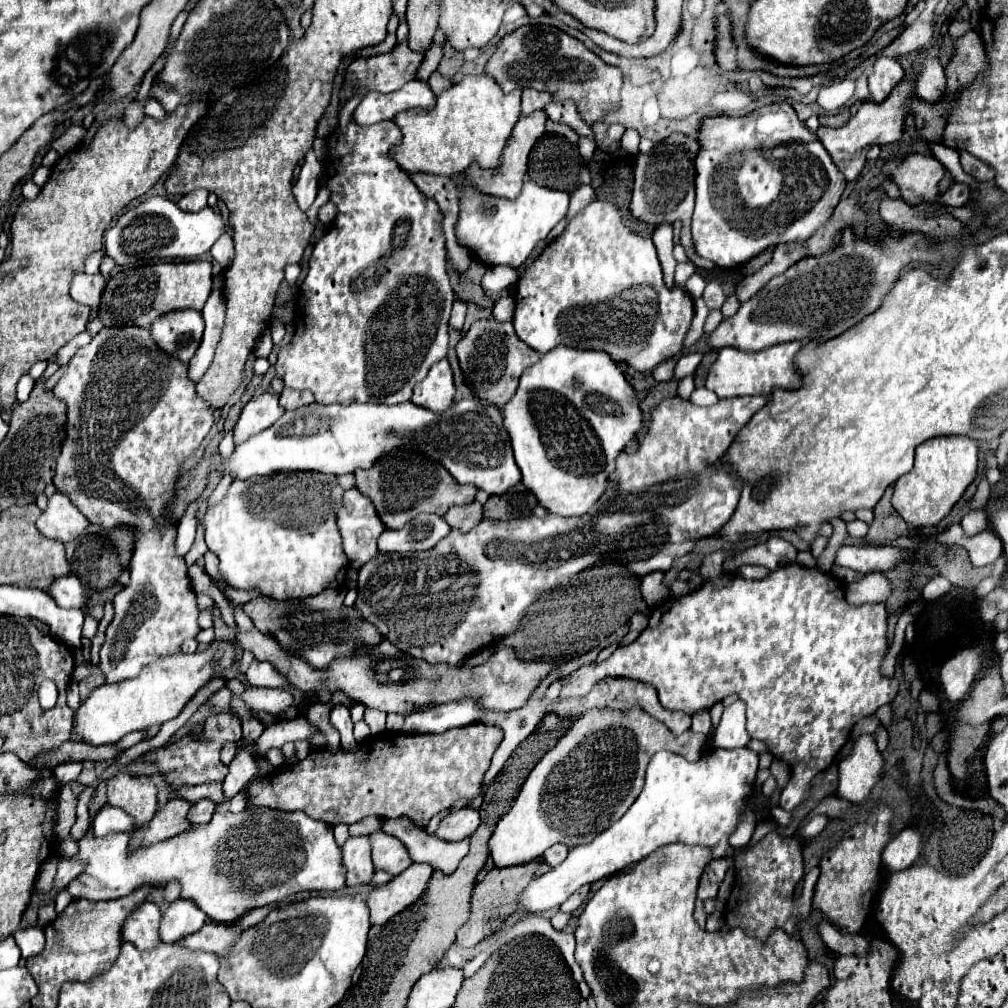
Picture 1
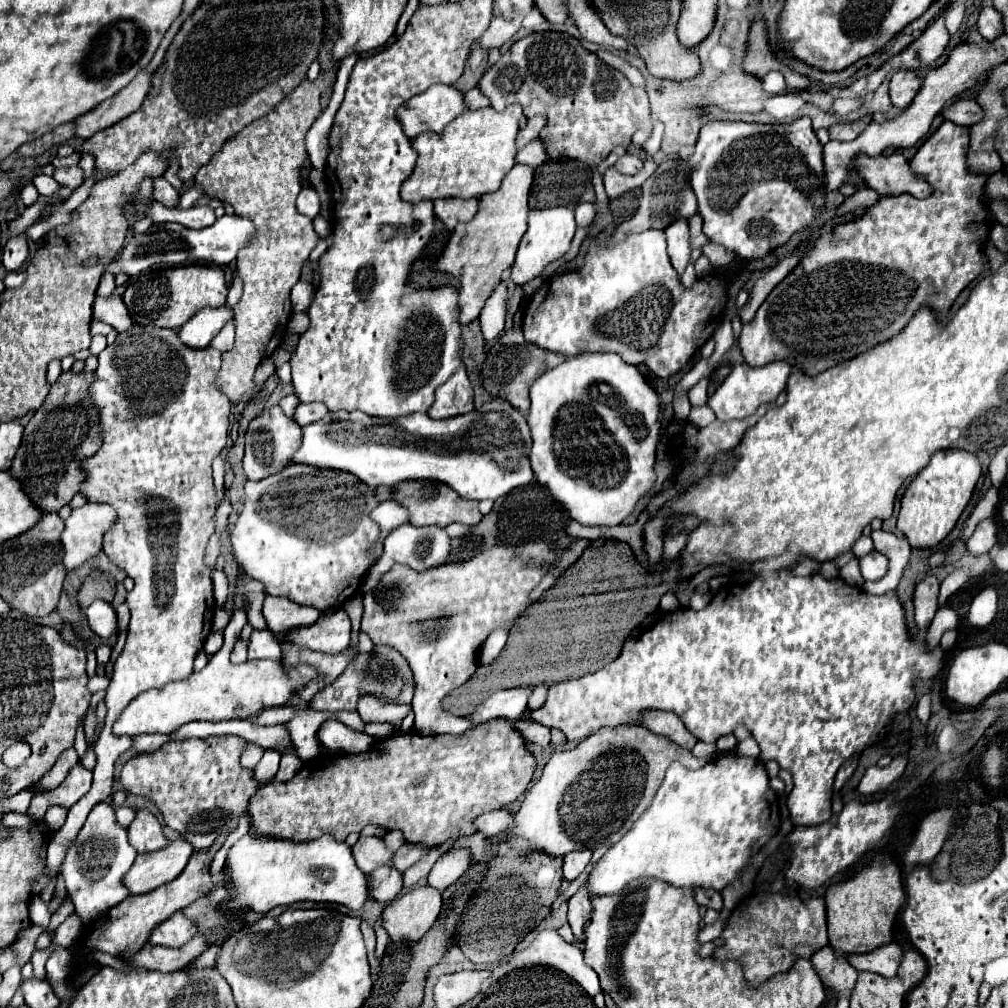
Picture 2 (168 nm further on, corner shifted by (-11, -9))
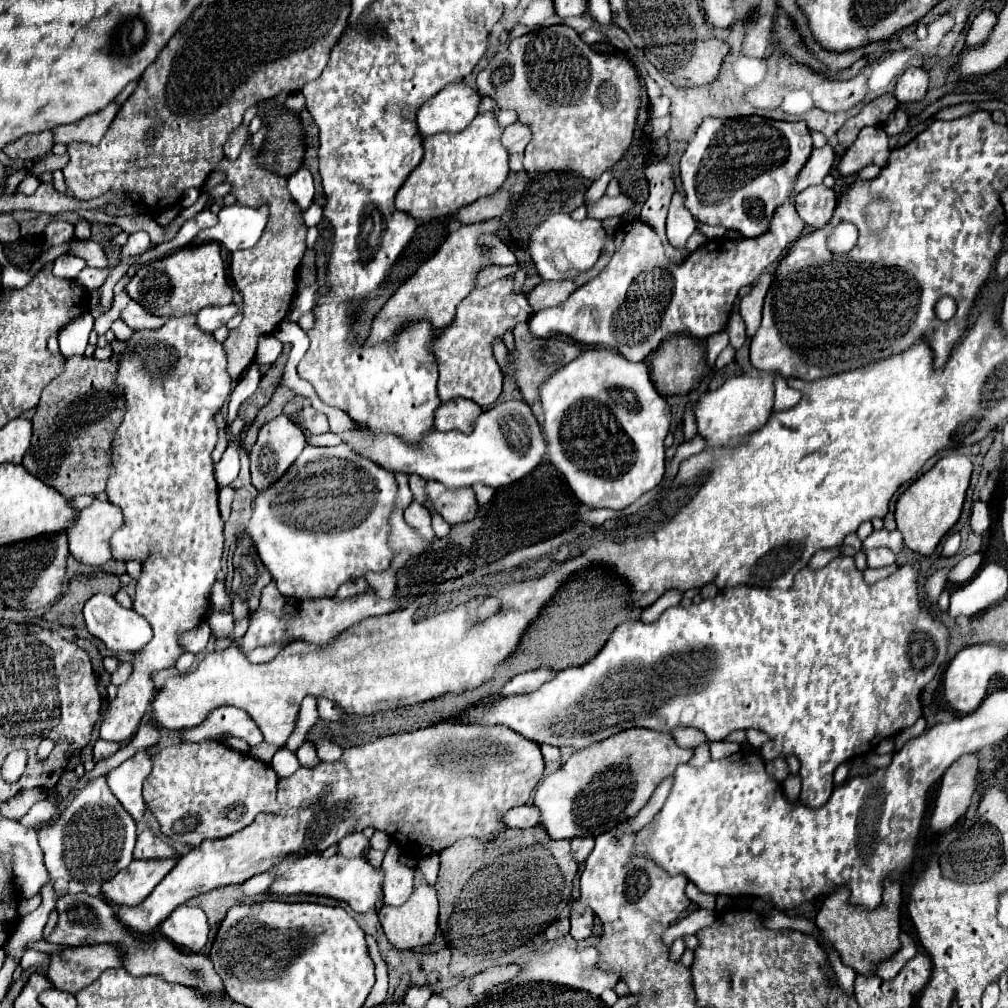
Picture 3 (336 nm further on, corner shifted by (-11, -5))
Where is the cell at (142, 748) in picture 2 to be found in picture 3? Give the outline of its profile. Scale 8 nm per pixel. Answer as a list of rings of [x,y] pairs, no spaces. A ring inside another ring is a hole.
[[[236,707],[214,709],[202,725],[182,729],[178,733],[178,739],[182,743],[198,743],[198,741],[208,741],[208,739],[222,741],[228,737],[244,739],[250,747],[262,743],[262,733],[252,721],[252,717]]]

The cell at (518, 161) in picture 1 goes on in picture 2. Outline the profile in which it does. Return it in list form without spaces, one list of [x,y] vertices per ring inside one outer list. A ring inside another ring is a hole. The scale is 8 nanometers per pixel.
[[[516,165],[504,177],[498,191],[480,197],[480,209],[476,217],[468,223],[460,223],[454,229],[442,257],[432,265],[432,271],[452,275],[460,281],[456,291],[458,291],[458,311],[460,311],[458,321],[462,325],[474,321],[480,315],[486,299],[500,283],[502,271],[514,263],[518,243],[528,223],[528,211],[530,211],[528,193],[530,193],[532,177],[534,177],[532,167]]]

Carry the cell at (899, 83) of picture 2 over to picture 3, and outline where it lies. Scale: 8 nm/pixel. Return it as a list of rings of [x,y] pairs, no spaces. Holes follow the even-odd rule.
[[[908,67],[896,83],[896,99],[900,103],[912,103],[912,101],[922,101],[928,89],[928,73],[920,67]]]

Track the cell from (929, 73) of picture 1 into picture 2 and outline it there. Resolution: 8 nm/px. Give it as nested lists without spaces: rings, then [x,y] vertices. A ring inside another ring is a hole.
[[[962,99],[962,101],[956,101],[954,105],[950,105],[944,111],[944,117],[950,119],[952,123],[970,127],[970,125],[976,125],[978,121],[984,119],[984,111],[974,99]]]

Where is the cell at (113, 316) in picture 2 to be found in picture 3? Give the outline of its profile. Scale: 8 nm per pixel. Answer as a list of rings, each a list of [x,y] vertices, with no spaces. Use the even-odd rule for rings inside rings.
[[[130,301],[124,309],[124,313],[120,315],[120,319],[130,327],[130,329],[158,329],[166,323],[166,317],[154,317],[148,311],[140,309],[140,305],[136,301]]]

